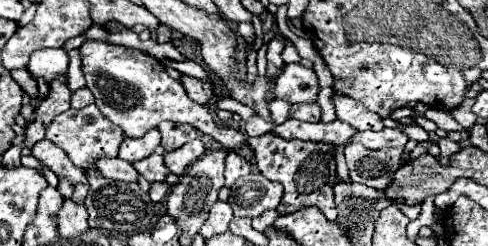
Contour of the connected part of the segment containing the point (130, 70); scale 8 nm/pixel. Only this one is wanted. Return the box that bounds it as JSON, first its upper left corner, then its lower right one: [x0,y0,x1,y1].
[80,39,244,151]

